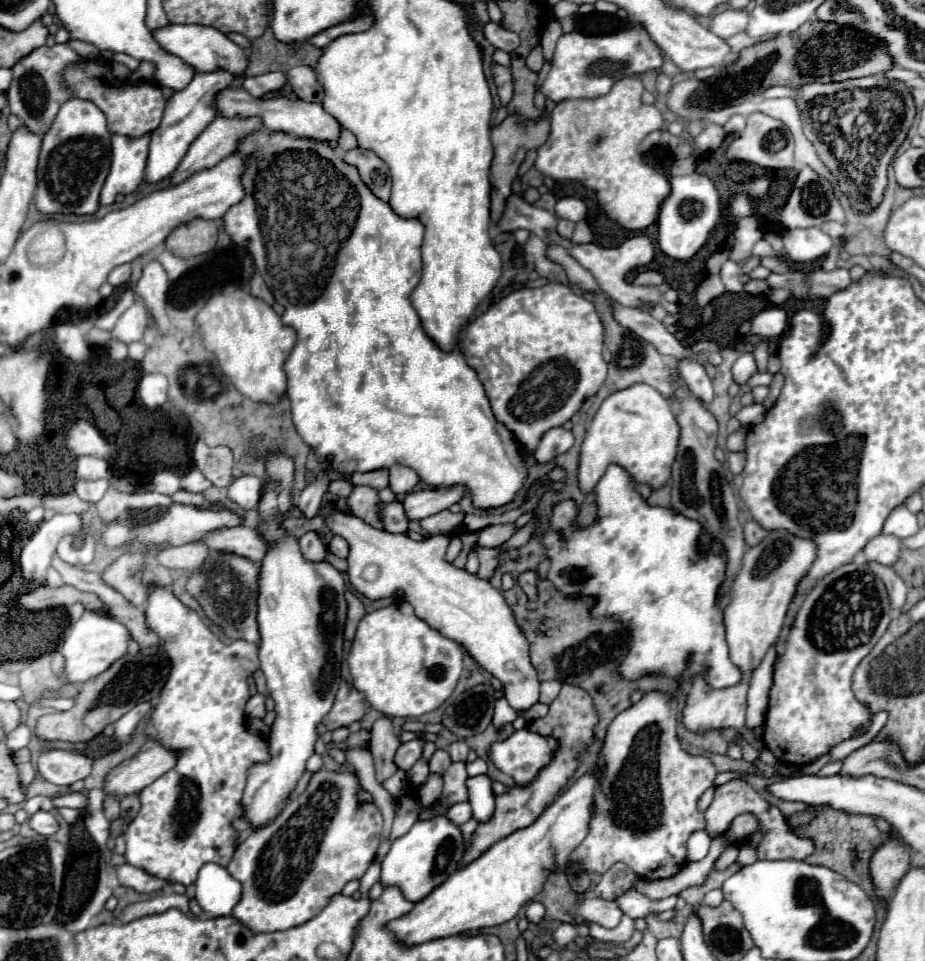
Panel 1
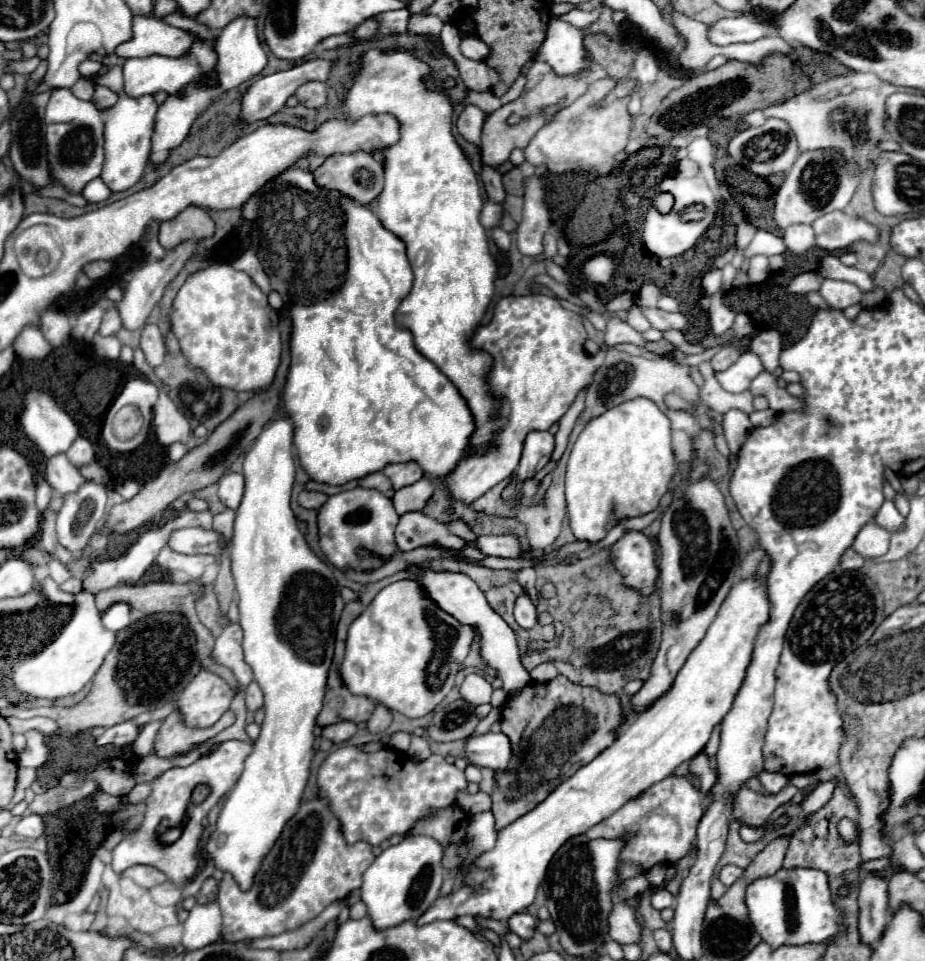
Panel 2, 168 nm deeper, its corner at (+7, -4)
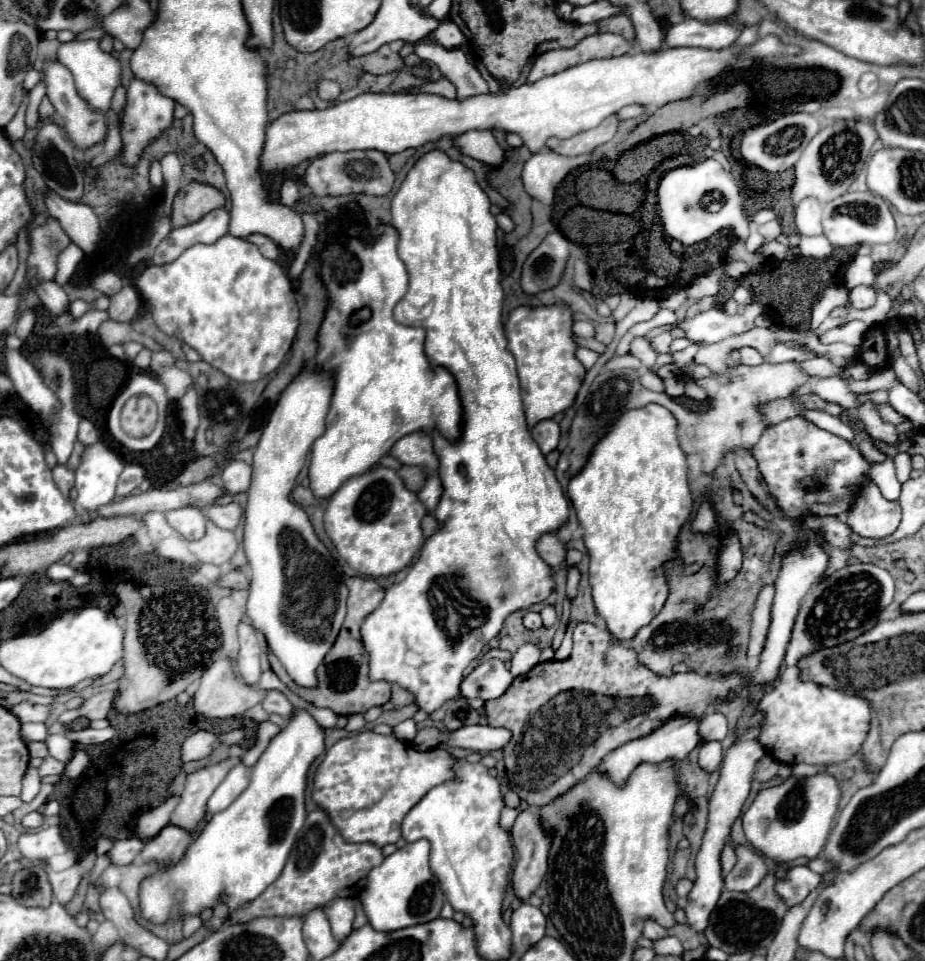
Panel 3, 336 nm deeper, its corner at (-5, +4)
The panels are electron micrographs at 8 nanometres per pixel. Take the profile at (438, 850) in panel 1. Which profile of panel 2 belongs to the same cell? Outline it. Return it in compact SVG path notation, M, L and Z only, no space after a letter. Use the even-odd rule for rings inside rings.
M413 835L387 847L373 861L373 865L363 873L361 901L367 905L367 917L377 931L385 931L403 921L417 921L433 905L443 883L441 857L443 847L439 847L435 839Z

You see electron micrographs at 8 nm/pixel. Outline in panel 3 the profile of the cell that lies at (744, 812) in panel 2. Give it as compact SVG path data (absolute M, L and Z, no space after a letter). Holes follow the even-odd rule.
M765 755L759 763L757 763L757 769L755 769L755 779L757 781L769 781L769 779L773 779L775 775L777 775L777 767L779 767L779 763L777 763L777 759L773 759L771 755Z

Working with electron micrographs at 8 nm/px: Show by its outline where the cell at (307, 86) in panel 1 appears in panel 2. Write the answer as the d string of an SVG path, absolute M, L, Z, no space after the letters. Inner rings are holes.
M309 81L297 89L295 97L299 99L301 105L319 109L327 103L327 85L321 81Z

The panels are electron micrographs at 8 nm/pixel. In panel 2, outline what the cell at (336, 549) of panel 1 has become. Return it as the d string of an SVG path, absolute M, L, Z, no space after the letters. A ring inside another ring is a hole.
M355 487L349 491L341 491L337 495L331 495L325 505L317 511L317 527L319 527L319 547L341 571L375 571L381 565L385 565L397 551L395 543L395 527L399 523L399 515L393 507L393 501L387 499L377 489L365 489ZM365 549L371 555L359 557L357 551Z

